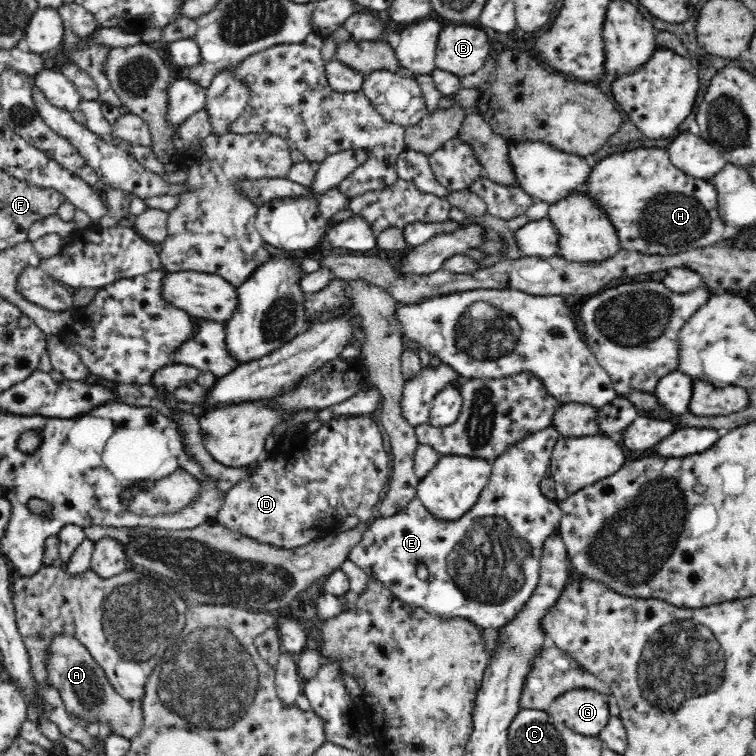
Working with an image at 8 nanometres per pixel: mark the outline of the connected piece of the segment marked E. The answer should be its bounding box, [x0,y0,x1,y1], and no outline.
[348,425,562,628]

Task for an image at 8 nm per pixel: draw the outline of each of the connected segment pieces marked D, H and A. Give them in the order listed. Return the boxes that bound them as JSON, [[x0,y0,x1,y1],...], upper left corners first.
[[217,415,390,551],[580,148,725,255],[46,633,143,740]]

